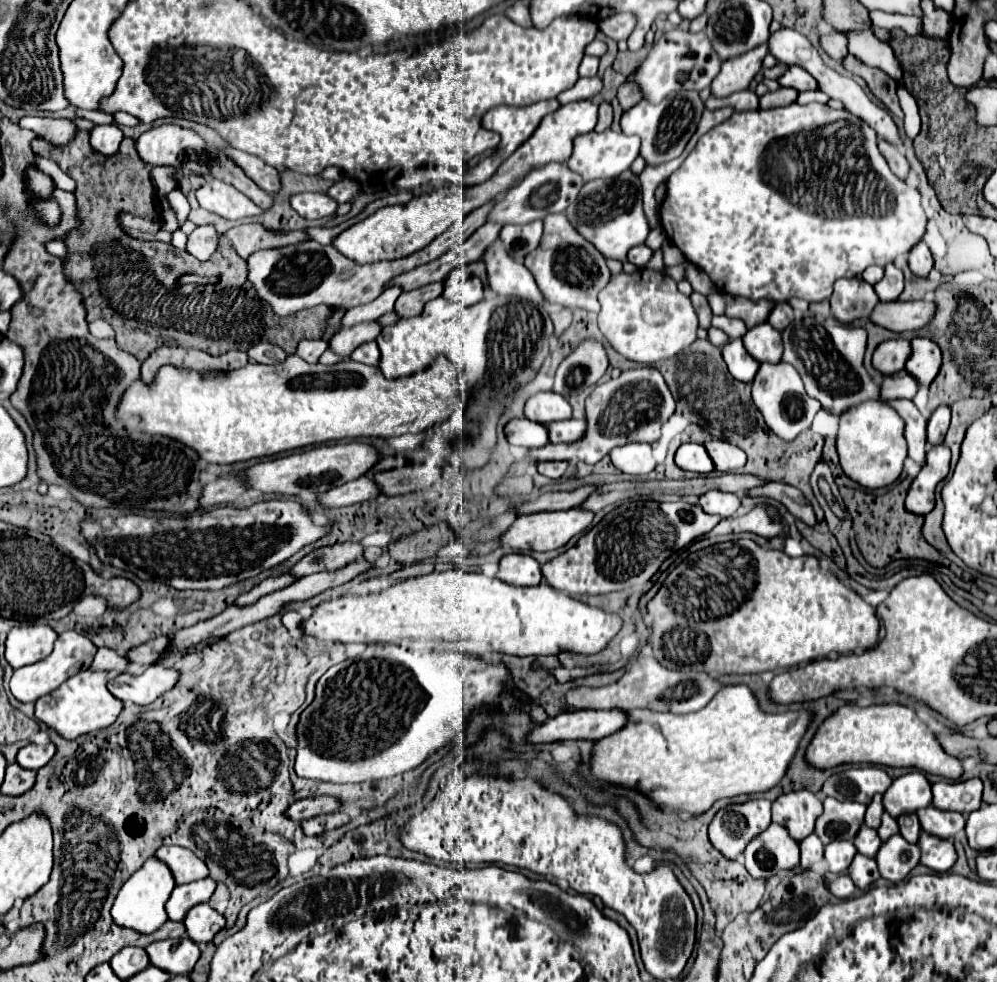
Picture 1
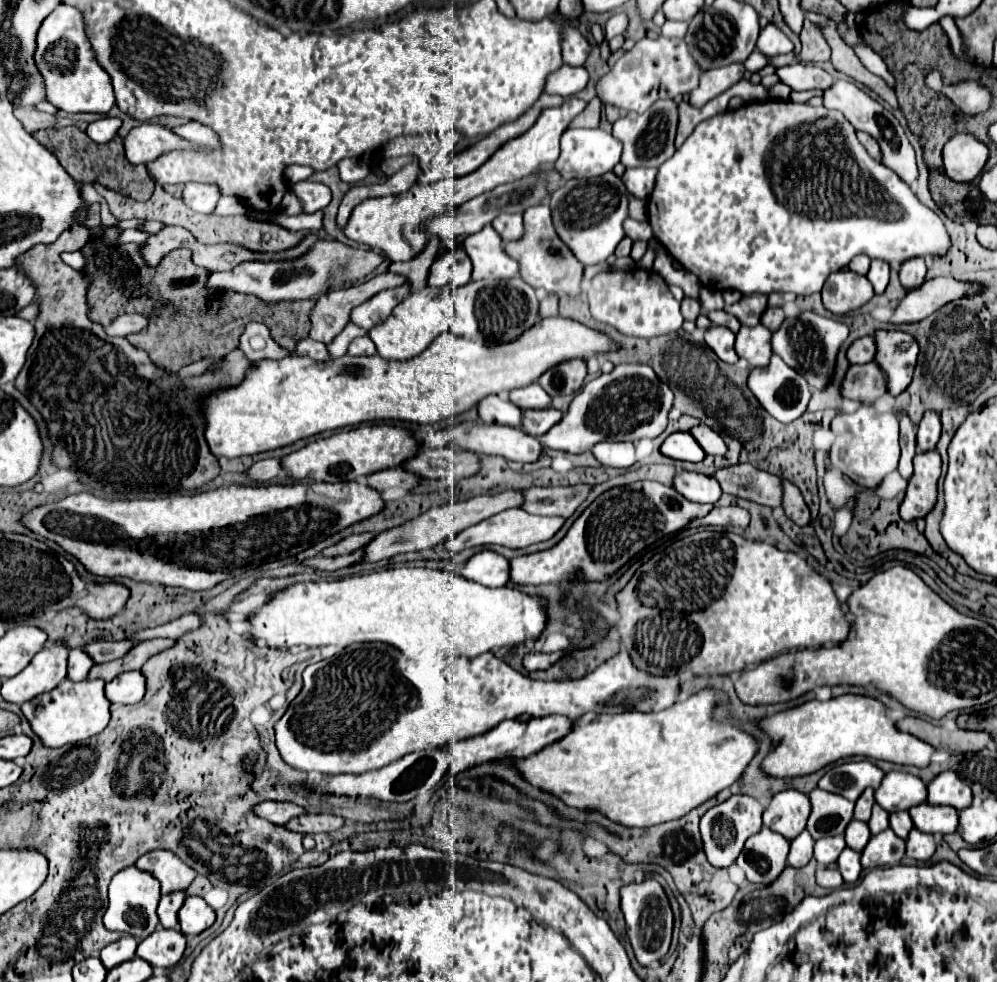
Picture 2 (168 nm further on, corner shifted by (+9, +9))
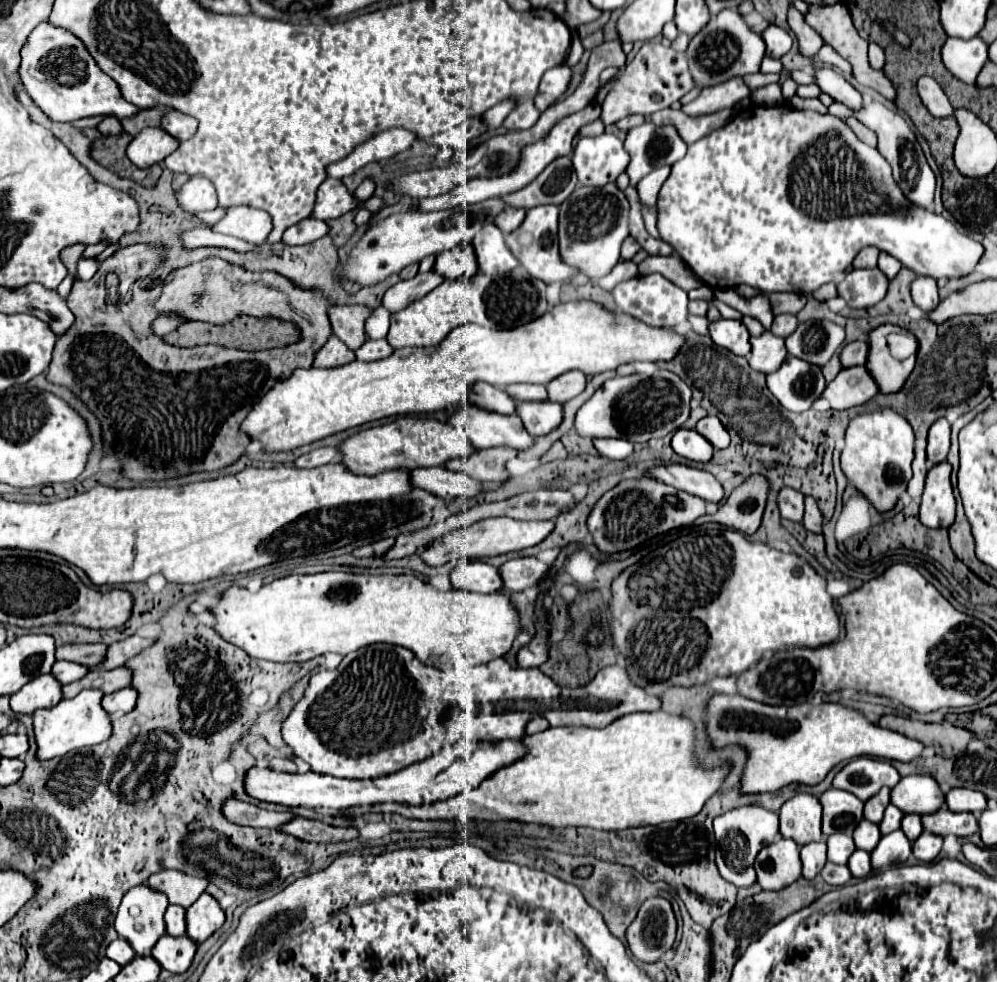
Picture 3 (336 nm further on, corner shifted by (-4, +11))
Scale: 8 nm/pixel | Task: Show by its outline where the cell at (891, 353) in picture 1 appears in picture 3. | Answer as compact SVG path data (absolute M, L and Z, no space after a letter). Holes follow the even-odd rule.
M851 342L843 348L841 352L841 364L843 368L851 368L851 366L861 366L867 362L869 356L869 344L867 342Z

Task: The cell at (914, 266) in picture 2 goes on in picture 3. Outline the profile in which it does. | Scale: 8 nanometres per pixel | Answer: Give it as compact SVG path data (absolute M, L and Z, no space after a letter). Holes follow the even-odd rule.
M919 276L911 284L911 296L913 302L923 310L929 312L939 304L939 294L937 294L937 280L929 276Z

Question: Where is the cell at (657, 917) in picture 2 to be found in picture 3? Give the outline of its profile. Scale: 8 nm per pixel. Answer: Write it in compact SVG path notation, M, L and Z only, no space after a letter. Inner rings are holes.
M663 896L647 898L633 924L627 928L627 942L641 962L657 962L675 942L677 920L671 902Z

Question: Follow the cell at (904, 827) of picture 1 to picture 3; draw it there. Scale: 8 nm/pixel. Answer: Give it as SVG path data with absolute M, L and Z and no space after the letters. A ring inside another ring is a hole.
M905 814L905 816L903 816L903 822L901 822L901 830L905 832L905 836L907 836L911 842L915 842L917 836L921 834L921 830L923 830L923 826L921 826L921 816L917 816L917 814Z

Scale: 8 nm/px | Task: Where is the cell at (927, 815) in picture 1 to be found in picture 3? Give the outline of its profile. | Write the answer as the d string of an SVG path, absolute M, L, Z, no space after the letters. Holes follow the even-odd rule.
M947 806L939 808L933 814L921 816L921 822L925 830L939 834L939 836L947 836L947 834L971 836L979 830L977 820L971 812L951 812Z

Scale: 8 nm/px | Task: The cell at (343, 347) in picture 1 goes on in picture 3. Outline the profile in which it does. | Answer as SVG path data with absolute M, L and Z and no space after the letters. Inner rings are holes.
M433 270L427 272L427 274L417 274L415 278L411 280L401 280L397 282L395 286L391 286L385 296L383 296L383 302L381 306L387 308L391 314L395 312L401 312L403 308L407 308L411 302L423 298L425 294L429 294L435 286L439 286L443 282L441 276L437 276Z

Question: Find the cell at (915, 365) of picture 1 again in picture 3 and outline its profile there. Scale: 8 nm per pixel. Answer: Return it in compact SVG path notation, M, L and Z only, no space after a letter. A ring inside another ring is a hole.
M885 324L869 334L869 358L865 364L883 394L893 394L901 390L901 386L905 386L905 378L909 378L909 372L913 372L915 366L915 356L909 356L907 360L897 360L891 356L887 342L887 336L891 332L905 330L893 324Z

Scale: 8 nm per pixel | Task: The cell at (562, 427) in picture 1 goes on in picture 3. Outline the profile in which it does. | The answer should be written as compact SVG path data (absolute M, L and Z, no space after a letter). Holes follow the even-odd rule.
M517 402L525 430L531 436L545 436L563 422L563 406L557 402Z

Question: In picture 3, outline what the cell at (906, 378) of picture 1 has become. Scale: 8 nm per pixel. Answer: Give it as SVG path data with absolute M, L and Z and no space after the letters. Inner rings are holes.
M865 366L845 368L837 374L837 378L825 388L823 398L831 402L831 408L845 410L859 404L865 404L875 394L879 394L879 386L869 374Z

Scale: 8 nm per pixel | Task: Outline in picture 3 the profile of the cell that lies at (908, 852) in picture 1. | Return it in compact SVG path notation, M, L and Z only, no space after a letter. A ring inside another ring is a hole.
M895 830L893 834L881 836L881 842L871 852L871 866L885 868L891 864L903 864L911 856L911 842L903 834L903 830Z

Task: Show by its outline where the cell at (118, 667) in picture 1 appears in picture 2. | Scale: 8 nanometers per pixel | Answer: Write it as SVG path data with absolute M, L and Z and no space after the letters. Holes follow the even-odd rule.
M72 648L68 654L68 680L72 680L72 682L84 680L92 666L94 664L92 664L92 660L88 660L88 656L84 656L84 650Z

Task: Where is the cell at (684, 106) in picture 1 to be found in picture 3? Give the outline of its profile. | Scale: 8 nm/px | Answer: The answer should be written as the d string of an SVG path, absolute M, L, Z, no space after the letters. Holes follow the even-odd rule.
M645 120L641 126L635 126L627 132L625 150L629 150L631 162L627 174L635 186L649 170L673 164L685 156L687 144L677 134L673 124L657 126L651 120Z

